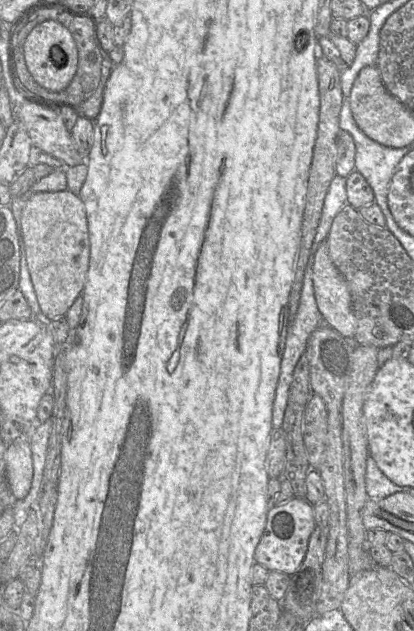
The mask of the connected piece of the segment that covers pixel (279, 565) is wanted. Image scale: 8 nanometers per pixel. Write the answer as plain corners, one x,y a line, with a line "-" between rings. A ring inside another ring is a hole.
294,496
269,509
264,531
255,549
255,562
269,571
279,571
292,576
306,556
309,539
315,527
313,505
305,498

